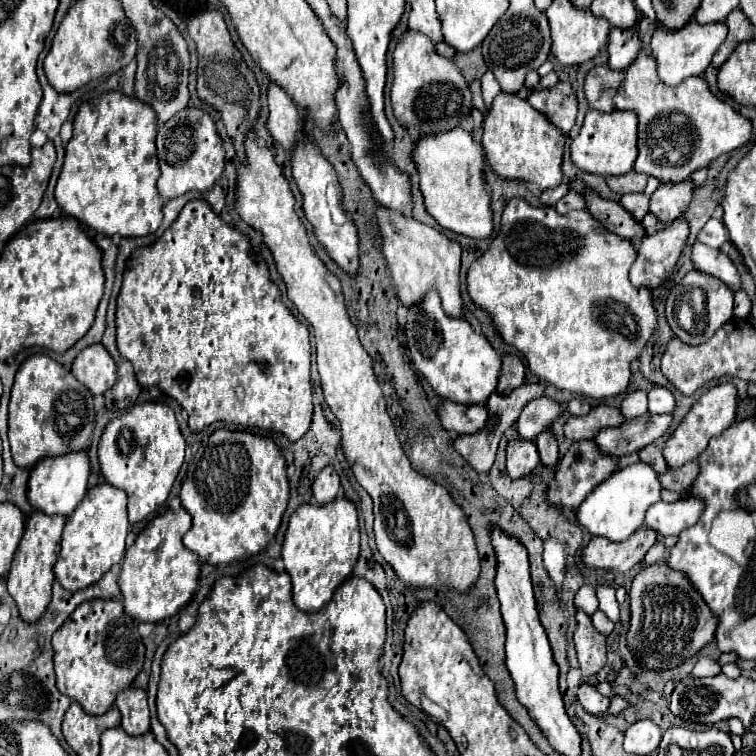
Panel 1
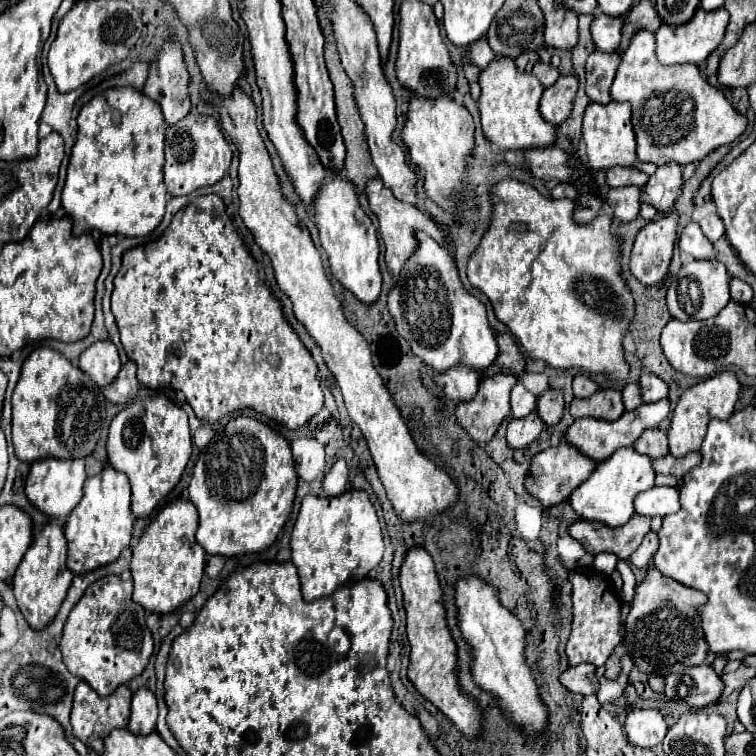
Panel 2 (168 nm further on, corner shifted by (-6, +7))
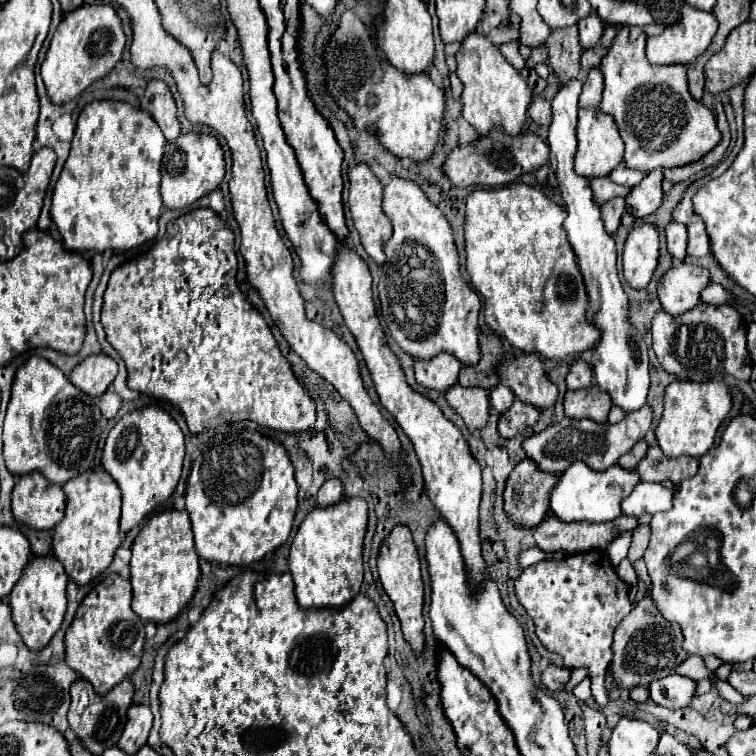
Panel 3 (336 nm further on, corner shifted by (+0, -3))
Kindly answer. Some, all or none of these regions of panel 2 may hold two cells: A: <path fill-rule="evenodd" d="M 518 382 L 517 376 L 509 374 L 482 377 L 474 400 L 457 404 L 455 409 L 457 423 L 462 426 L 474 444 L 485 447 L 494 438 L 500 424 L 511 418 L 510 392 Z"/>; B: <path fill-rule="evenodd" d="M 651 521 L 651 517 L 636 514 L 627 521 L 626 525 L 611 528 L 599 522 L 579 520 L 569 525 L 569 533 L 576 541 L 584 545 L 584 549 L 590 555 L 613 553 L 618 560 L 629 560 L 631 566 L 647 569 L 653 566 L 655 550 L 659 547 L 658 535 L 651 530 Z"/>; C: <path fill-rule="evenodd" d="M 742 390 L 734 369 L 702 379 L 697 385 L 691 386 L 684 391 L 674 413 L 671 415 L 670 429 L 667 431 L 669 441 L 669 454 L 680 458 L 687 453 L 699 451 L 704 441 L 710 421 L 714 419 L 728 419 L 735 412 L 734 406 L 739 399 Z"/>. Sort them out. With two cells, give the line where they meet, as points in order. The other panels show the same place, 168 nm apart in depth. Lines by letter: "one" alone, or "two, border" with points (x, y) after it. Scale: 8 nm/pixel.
A: one
B: two, border (651, 530), (631, 553), (629, 559)
C: one

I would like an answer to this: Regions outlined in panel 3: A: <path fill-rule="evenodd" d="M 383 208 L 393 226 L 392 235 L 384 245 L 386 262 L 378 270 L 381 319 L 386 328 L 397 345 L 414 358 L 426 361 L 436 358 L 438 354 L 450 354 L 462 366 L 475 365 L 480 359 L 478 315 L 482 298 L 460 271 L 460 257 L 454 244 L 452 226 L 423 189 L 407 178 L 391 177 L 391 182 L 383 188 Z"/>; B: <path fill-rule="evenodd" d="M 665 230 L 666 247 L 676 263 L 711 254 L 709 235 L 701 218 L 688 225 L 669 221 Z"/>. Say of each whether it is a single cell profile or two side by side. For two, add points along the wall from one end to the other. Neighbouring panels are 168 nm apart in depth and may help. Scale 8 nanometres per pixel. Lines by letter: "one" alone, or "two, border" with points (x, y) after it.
A: one
B: two, border (687, 225), (686, 255), (688, 258)

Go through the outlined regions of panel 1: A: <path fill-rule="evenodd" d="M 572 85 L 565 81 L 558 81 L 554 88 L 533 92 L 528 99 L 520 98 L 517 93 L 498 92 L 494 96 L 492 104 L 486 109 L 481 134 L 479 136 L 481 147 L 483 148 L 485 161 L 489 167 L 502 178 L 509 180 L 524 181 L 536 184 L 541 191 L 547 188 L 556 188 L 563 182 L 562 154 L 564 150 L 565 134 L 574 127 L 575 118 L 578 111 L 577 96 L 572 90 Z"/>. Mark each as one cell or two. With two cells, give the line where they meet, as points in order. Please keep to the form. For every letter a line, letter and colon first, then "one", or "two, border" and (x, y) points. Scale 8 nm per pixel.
A: two, border (528, 99), (527, 101), (564, 135)

